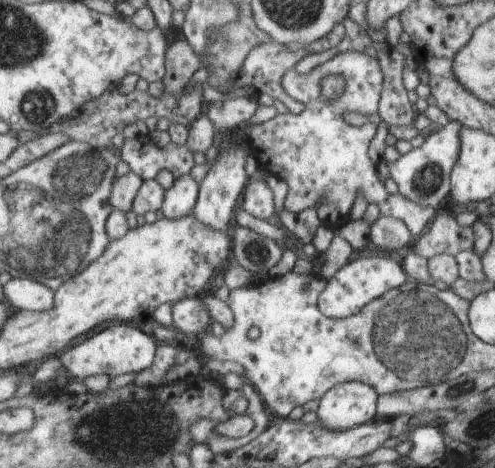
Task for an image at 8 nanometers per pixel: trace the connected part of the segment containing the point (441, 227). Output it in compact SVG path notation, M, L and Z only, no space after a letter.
M440 212L429 222L412 252L430 260L435 255L448 252L457 255L474 250L475 234L471 227L461 227L454 214Z

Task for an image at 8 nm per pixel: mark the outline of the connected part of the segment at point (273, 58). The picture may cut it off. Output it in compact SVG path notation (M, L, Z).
M270 42L262 43L253 48L244 62L242 71L246 78L238 78L234 75L235 86L244 83L256 88L258 96L267 93L289 108L291 113L299 114L304 110L305 104L292 98L282 86L282 78L290 70L294 69L297 62L300 62L310 51L305 48L299 51L290 51L287 45Z

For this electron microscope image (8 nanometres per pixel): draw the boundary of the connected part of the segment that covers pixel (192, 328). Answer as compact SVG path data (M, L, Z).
M185 298L173 303L173 326L197 338L198 332L202 332L210 322L208 310L202 301L198 298Z

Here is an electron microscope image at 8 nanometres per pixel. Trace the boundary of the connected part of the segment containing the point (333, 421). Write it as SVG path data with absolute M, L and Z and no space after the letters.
M360 381L337 384L320 399L318 423L332 430L348 430L374 420L376 391Z

